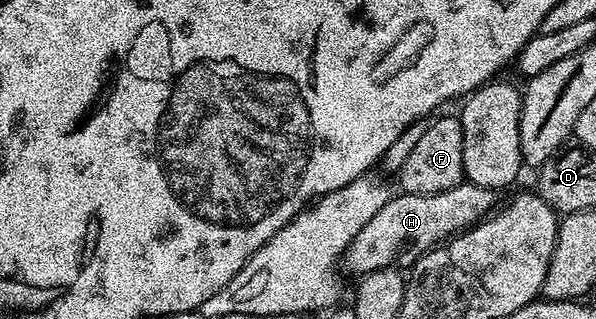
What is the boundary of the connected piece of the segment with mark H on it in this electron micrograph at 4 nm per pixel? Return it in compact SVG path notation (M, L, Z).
M469 183L432 195L399 192L391 196L384 207L380 207L380 211L364 223L360 235L352 239L344 254L344 269L346 265L348 272L361 275L376 269L413 266L429 249L435 249L491 216L492 210L499 204L498 197L493 189Z

